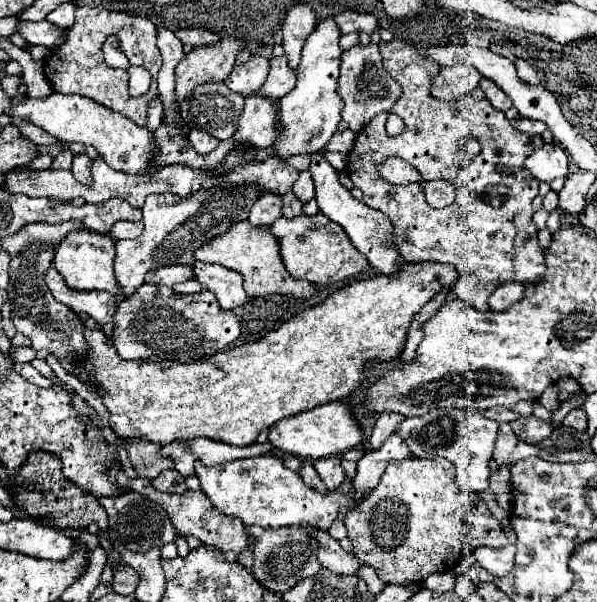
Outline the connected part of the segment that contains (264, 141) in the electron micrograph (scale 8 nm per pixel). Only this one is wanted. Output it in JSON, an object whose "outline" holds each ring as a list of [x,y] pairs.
{"outline":[[[263,96],[245,98],[243,114],[239,116],[235,142],[251,142],[255,148],[275,144],[275,106]]]}

